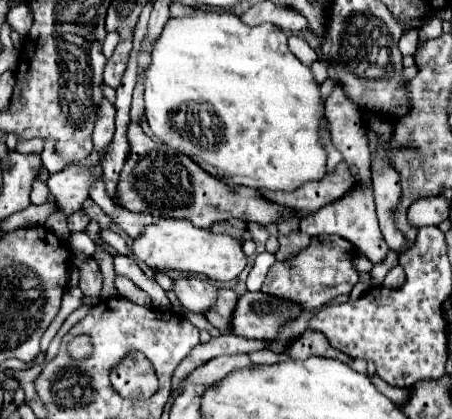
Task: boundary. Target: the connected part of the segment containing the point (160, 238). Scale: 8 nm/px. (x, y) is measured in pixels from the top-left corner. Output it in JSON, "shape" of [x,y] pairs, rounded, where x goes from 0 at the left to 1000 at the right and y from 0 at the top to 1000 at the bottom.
{"shape":[[[352,523],[316,547],[308,566],[294,570],[290,585],[294,609],[325,628],[338,647],[414,647],[414,652],[449,652],[471,671],[511,671],[520,666],[546,613],[538,609],[533,580],[507,561],[476,561],[462,547],[440,547],[418,527],[400,523]]]}

